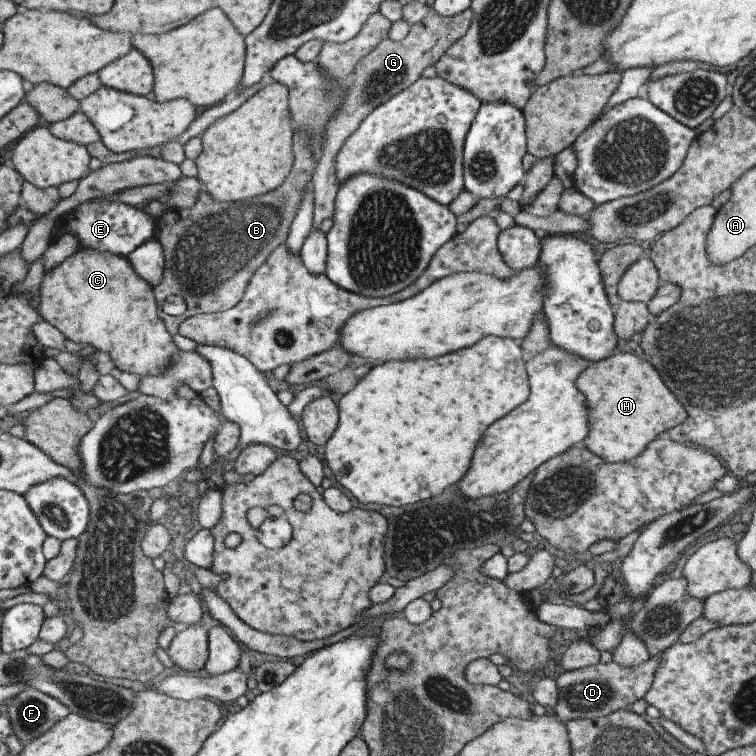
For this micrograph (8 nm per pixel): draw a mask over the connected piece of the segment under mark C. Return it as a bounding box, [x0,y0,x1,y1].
[36,249,179,377]

